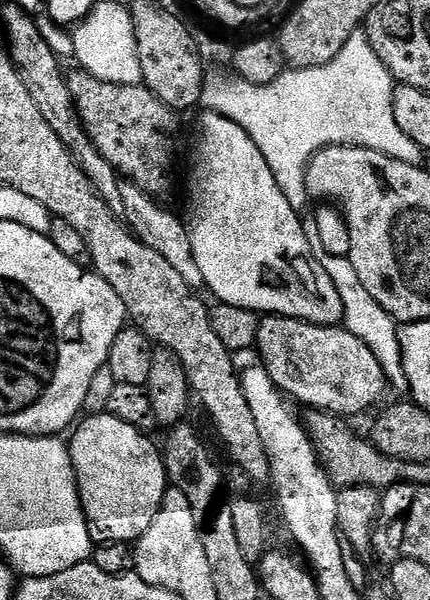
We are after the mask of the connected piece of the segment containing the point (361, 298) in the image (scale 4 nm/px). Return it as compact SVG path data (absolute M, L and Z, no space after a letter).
M322 253L320 257L321 270L327 272L327 276L331 278L331 284L338 292L344 329L351 331L360 342L371 350L371 356L375 356L375 360L383 368L383 376L391 390L394 390L397 396L408 395L409 381L403 368L401 335L397 319L387 312L383 312L383 308L379 308L379 304L375 304L375 300L371 300L371 294L367 292L367 288L363 288L363 283L359 280L359 275L355 273L355 268L349 262L348 257L340 258L327 253Z

